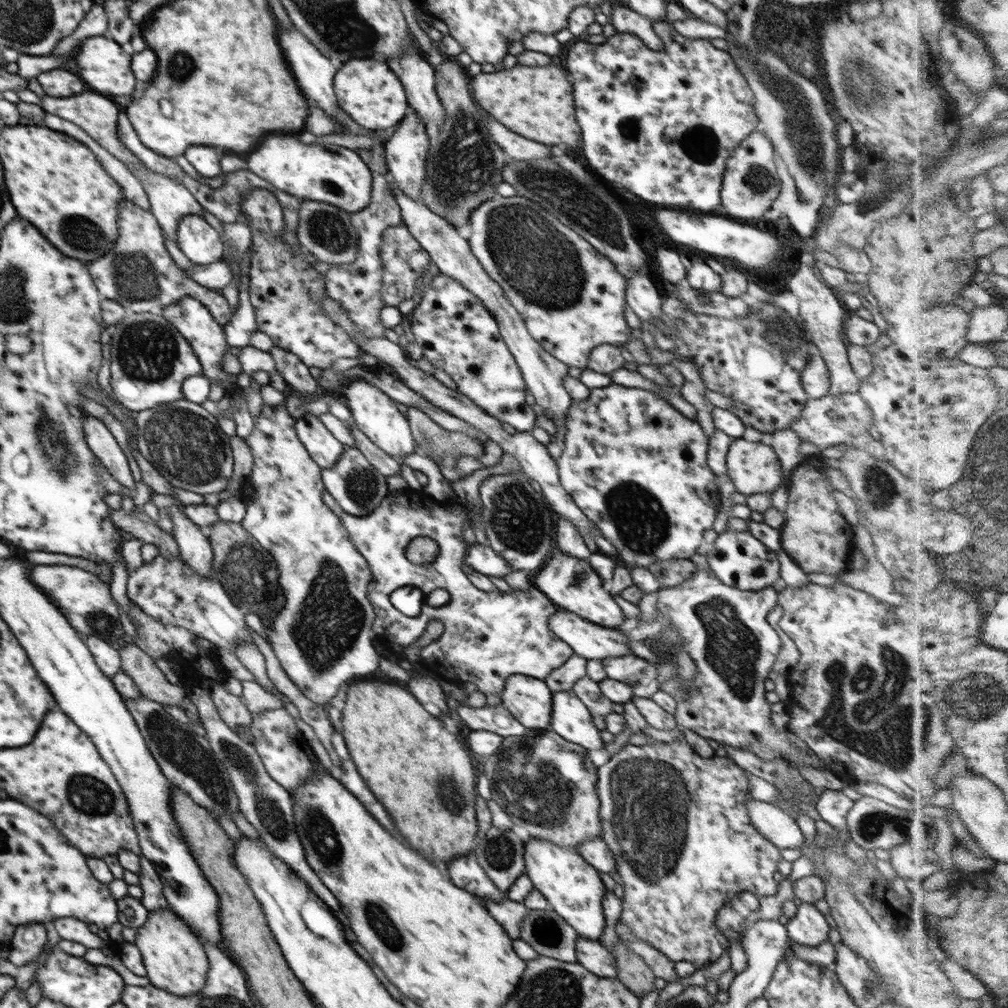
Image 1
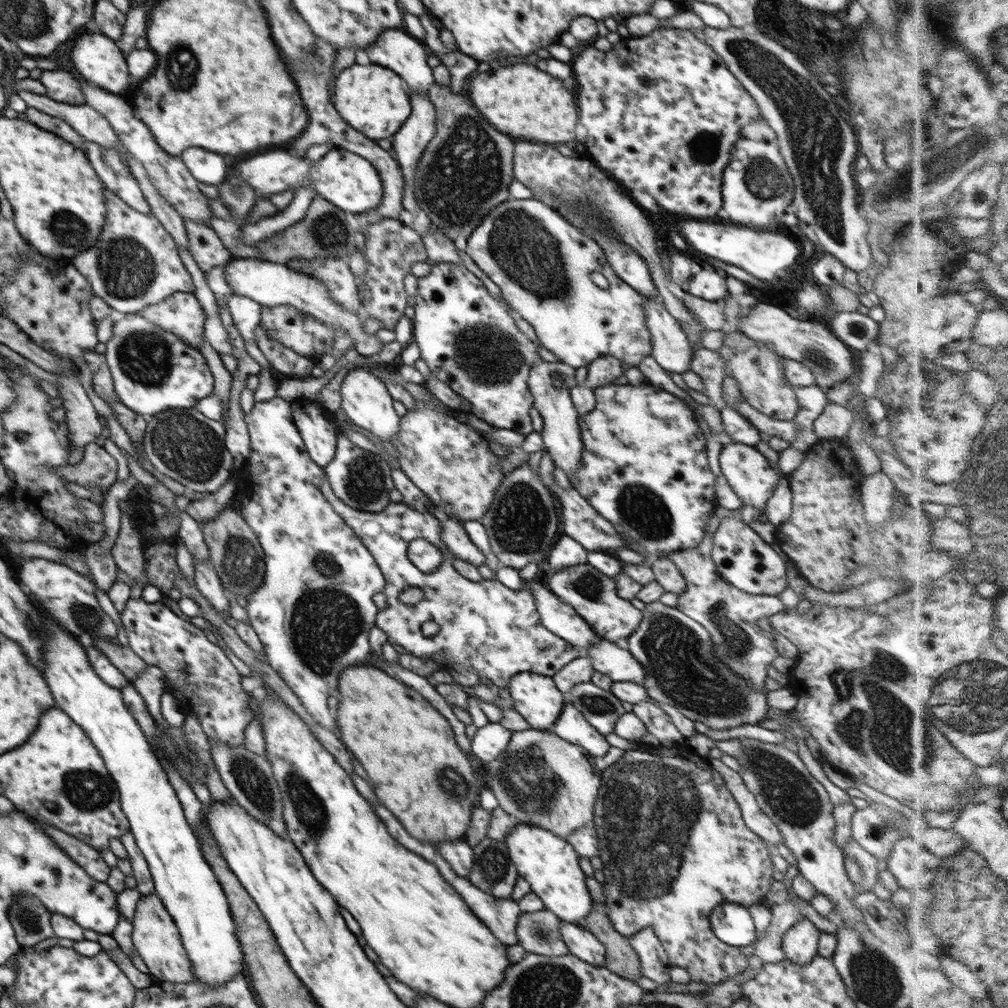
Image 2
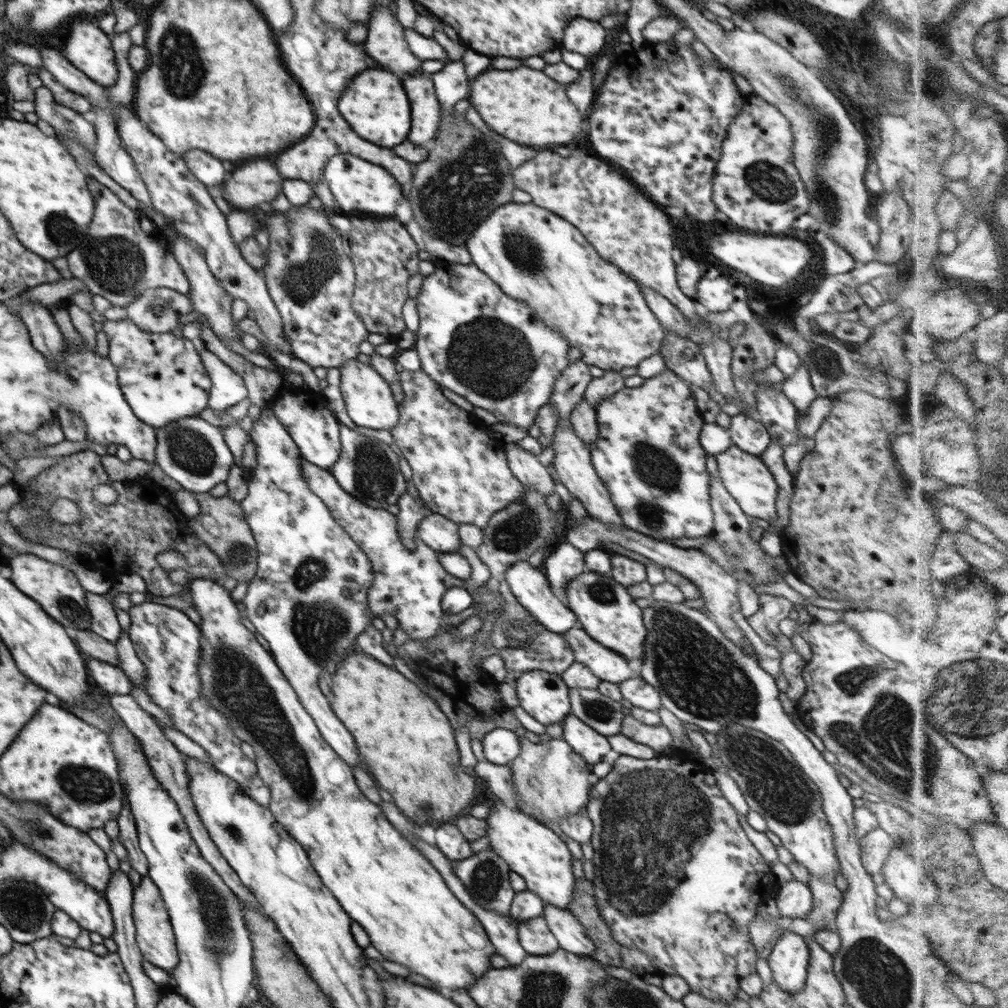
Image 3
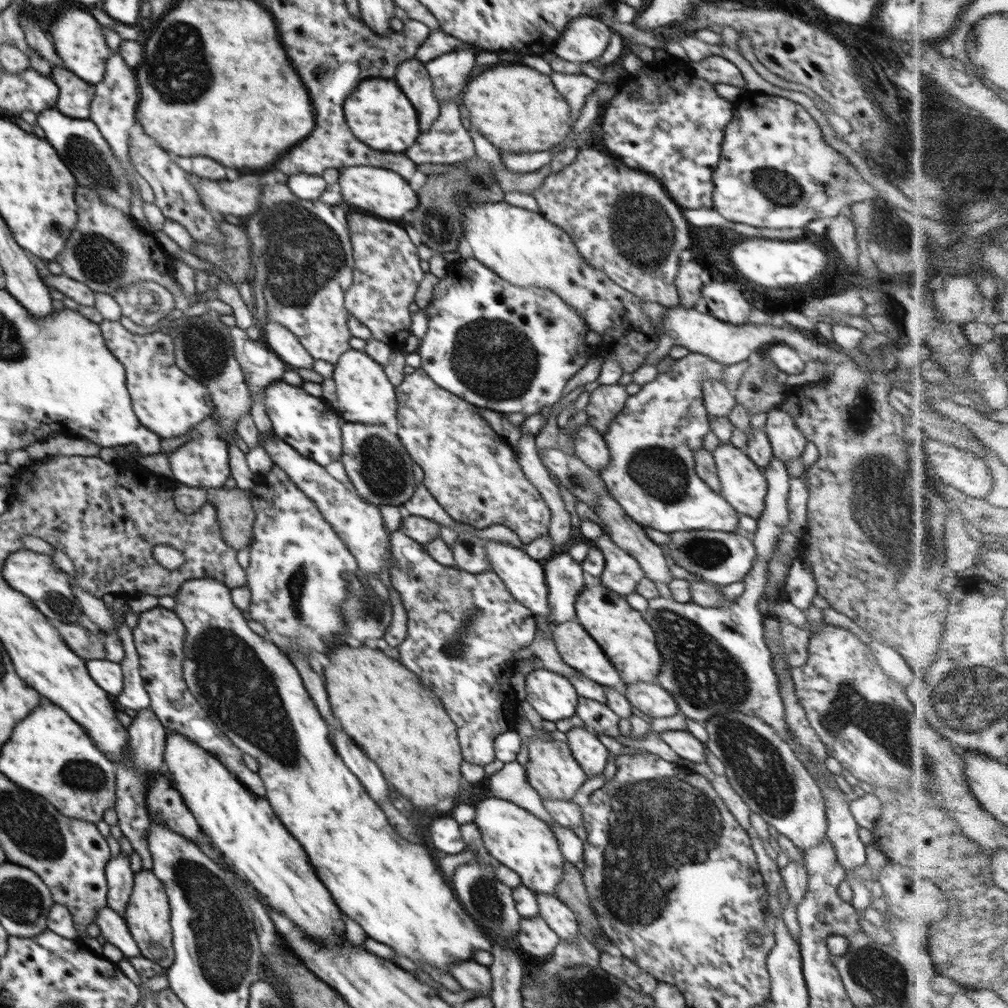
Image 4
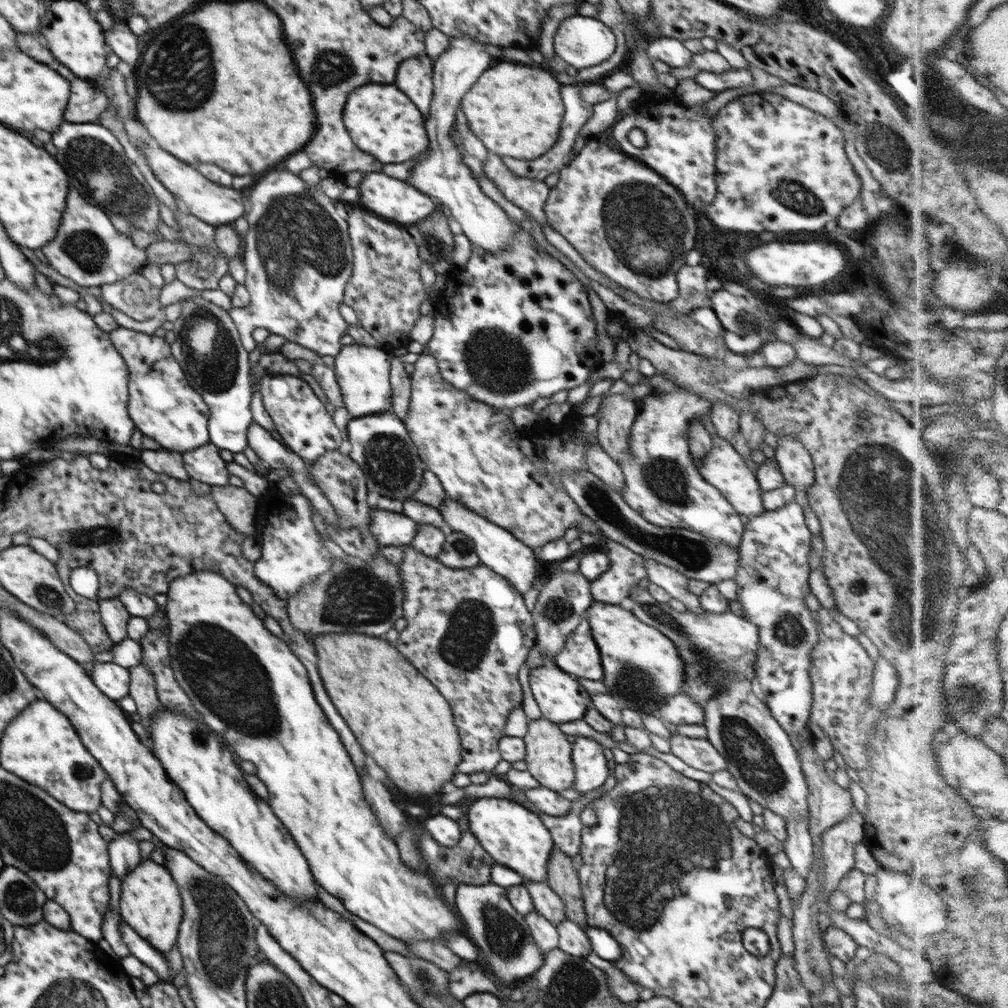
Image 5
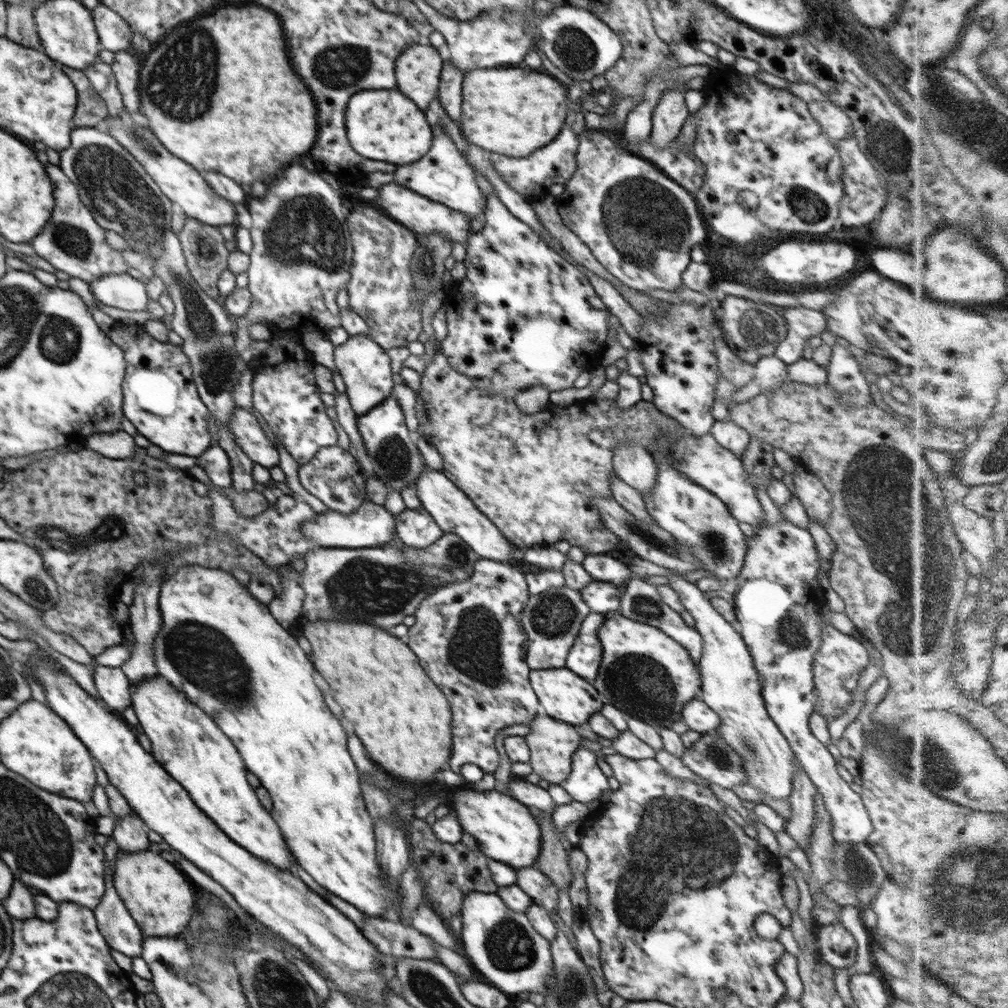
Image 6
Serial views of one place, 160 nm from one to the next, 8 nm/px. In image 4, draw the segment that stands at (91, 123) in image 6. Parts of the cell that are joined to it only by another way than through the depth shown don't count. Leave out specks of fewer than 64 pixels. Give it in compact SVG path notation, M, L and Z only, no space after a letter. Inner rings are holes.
M54 67L51 78L59 89L54 108L69 118L89 119L95 86L82 81L65 68Z

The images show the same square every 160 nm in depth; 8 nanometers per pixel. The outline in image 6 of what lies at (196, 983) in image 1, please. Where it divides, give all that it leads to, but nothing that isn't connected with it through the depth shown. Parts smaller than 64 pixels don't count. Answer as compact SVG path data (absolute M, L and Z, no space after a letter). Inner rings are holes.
M151 848L131 853L119 850L113 884L146 937L176 937L190 925L196 915L197 897L193 883L178 865L168 862Z

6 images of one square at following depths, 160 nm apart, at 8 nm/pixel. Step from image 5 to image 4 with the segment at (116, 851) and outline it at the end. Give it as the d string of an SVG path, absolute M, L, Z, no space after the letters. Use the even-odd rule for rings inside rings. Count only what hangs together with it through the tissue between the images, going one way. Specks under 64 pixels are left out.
M118 853L106 863L107 906L120 916L125 916L133 889L133 875L130 859L124 853Z

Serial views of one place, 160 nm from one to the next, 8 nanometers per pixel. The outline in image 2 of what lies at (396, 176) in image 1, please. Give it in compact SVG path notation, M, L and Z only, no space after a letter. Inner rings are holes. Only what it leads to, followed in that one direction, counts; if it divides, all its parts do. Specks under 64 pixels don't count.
M409 94L411 101L410 117L402 124L402 128L398 129L392 136L393 147L397 154L397 161L400 163L402 171L402 180L404 180L403 207L412 214L412 230L415 230L421 237L426 236L431 229L431 222L426 213L418 206L414 197L414 182L415 174L418 168L418 163L422 158L423 152L426 150L428 143L436 134L436 112L435 103L432 103L427 96L423 94Z

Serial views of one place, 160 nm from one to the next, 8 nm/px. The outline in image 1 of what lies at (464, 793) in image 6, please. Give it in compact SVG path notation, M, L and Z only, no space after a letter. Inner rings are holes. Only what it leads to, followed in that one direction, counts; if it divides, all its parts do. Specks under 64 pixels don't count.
M530 837L525 842L524 854L525 875L532 881L533 888L546 898L553 911L575 928L580 937L598 941L606 926L602 908L606 888L599 872L578 851L546 839Z

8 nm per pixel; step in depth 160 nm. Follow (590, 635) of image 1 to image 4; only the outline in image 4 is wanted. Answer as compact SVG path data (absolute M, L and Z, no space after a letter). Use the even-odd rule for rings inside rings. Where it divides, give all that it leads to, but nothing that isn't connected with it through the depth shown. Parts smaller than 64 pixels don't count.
M486 540L486 549L488 549L486 553L488 553L488 559L490 559L490 570L502 579L502 583L508 588L514 600L530 609L534 615L544 616L551 626L555 626L555 622L553 622L553 618L549 614L548 588L542 564L538 560L530 558L524 550L515 548L508 543Z

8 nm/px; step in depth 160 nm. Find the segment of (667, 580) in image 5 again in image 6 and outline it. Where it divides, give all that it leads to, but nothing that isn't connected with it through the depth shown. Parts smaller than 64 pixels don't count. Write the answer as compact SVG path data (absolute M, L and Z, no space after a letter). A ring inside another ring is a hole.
M680 576L667 577L670 579L668 586L678 594L683 606L694 617L695 629L703 640L699 664L703 682L701 700L720 715L721 725L716 728L715 735L722 737L743 758L746 783L772 798L788 798L795 772L800 768L793 764L794 752L766 710L760 679L738 627L729 623L711 606L711 600L704 598L696 584Z

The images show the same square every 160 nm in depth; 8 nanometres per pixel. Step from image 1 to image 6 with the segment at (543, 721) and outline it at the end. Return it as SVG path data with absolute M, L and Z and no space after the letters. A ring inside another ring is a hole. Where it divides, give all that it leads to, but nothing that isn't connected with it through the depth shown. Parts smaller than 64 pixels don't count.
M568 668L530 670L528 677L538 697L541 711L569 725L586 726L589 718L595 712L600 712L600 709L605 705L604 698L595 689L593 683L568 671Z

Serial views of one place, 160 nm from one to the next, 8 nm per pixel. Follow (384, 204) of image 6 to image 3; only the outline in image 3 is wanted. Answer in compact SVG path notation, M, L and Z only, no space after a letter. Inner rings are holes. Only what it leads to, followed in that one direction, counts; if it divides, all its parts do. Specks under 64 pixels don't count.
M337 154L329 158L322 180L330 187L342 212L358 210L373 216L393 217L396 206L404 198L402 187L390 172L354 155Z

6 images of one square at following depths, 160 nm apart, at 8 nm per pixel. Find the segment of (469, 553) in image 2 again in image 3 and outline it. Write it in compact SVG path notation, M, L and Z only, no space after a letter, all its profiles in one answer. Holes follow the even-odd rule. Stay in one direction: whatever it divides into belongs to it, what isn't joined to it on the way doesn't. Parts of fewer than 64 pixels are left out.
M431 512L419 523L416 535L436 552L457 553L461 548L460 525L445 516Z

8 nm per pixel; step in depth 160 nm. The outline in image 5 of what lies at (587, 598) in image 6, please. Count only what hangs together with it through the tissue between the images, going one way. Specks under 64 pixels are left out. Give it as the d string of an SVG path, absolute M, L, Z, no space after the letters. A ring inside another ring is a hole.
M603 532L600 542L604 542L604 552L610 560L610 569L592 581L590 593L592 599L606 604L620 605L639 580L646 577L644 559L632 550L626 549L623 544L616 543ZM608 548L608 553L607 553Z

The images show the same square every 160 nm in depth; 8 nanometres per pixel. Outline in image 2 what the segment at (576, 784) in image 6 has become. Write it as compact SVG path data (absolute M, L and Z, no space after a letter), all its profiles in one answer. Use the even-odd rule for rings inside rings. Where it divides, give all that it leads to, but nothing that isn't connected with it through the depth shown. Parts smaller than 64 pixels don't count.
M568 700L553 725L557 736L570 744L585 748L592 758L604 757L610 750L611 744L606 740L605 735L600 734Z

